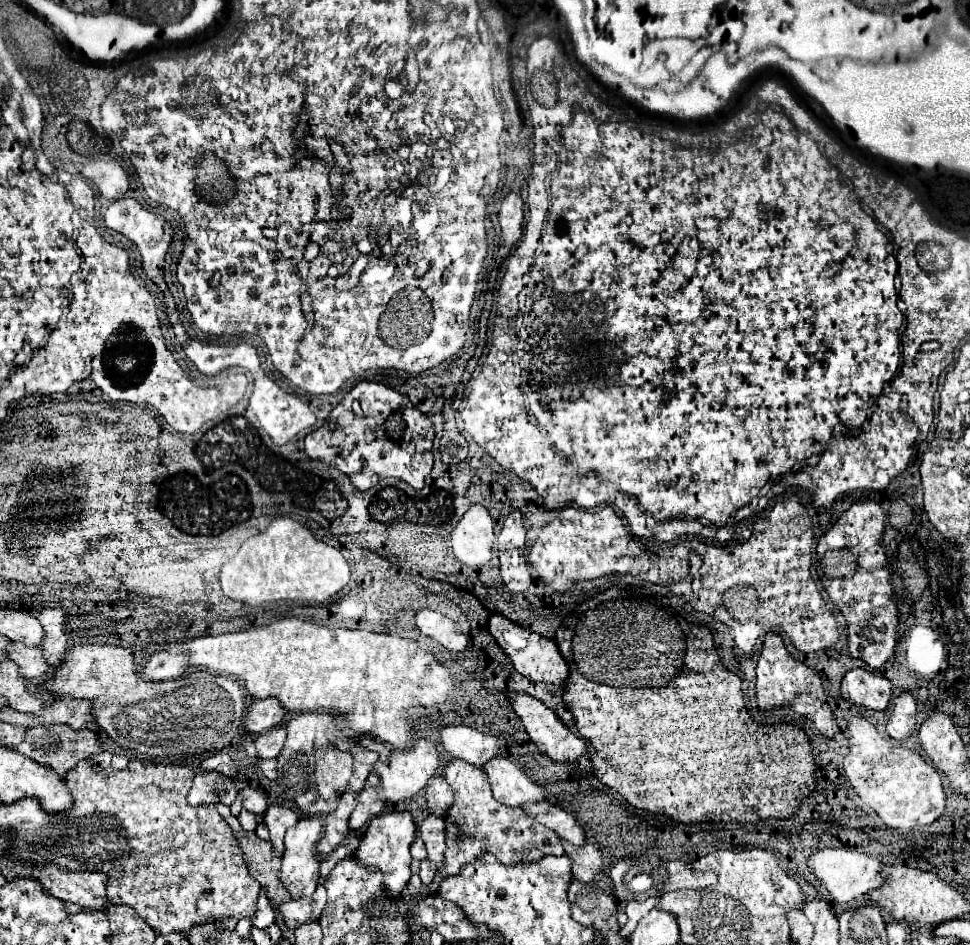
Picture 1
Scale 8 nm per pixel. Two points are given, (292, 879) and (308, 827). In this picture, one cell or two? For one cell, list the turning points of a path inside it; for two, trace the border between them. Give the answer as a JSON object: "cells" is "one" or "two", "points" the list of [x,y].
{"cells":"one","points":[[295,874]]}

